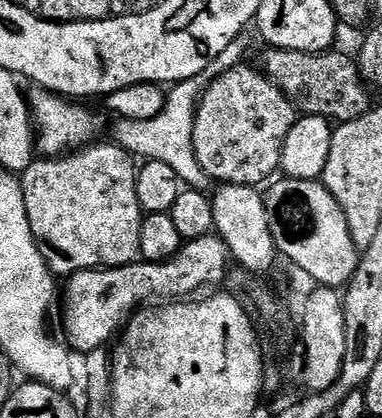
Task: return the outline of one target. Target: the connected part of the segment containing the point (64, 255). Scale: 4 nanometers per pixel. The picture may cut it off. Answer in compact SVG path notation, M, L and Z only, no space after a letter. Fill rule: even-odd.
M113 142L98 143L59 157L35 159L20 176L25 210L35 243L41 248L42 257L51 272L60 278L68 278L85 269L118 268L139 259L140 226L144 213L136 194L137 161L131 153Z

